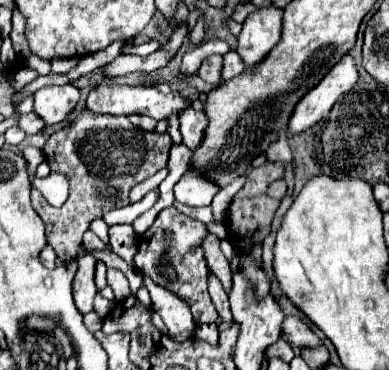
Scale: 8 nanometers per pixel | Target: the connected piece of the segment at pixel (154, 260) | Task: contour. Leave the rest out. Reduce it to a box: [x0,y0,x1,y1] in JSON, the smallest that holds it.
[133,205,217,325]

